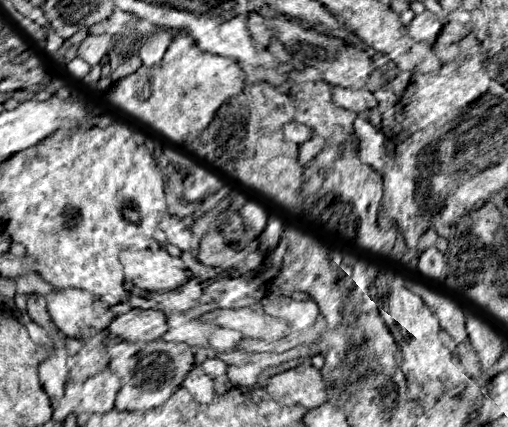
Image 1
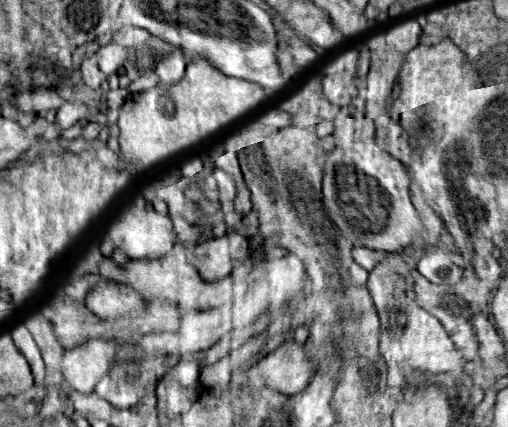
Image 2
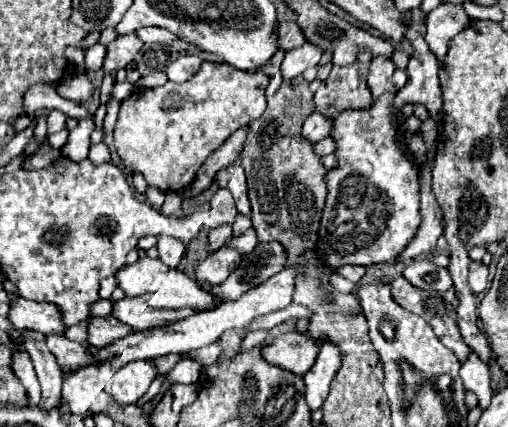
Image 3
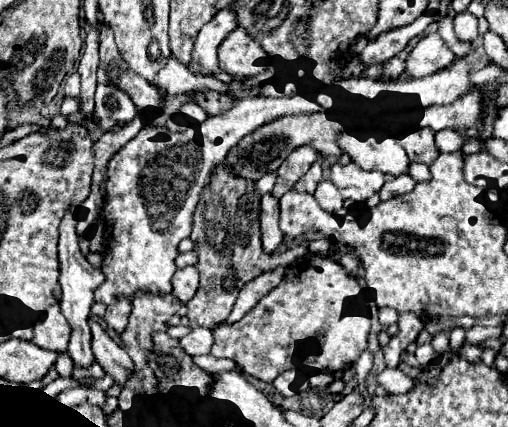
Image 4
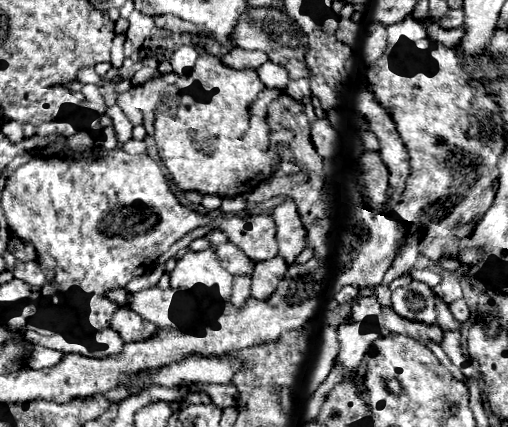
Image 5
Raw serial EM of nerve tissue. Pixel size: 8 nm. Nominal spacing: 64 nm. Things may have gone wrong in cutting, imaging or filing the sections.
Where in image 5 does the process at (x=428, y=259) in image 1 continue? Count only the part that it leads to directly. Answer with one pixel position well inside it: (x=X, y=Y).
(x=459, y=309)

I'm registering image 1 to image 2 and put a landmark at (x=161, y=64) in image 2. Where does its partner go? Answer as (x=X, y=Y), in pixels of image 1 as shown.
(x=145, y=48)

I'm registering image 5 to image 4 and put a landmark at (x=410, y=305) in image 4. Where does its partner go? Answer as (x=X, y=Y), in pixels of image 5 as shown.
(x=113, y=158)

